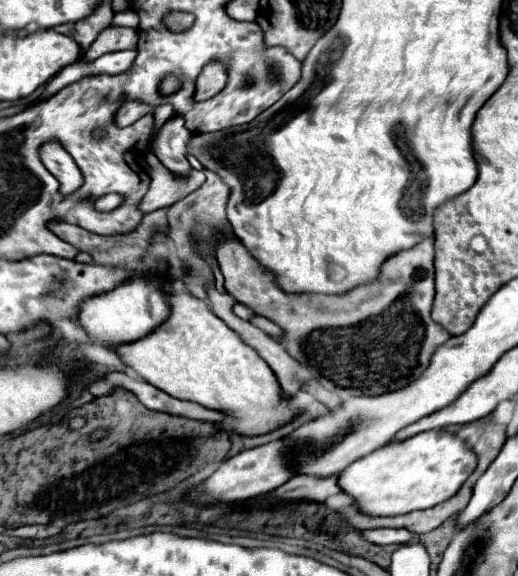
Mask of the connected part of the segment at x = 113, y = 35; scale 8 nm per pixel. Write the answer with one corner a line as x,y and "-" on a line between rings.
107,27
105,31
101,31
97,41
89,47
85,59
95,61
97,57
101,57
105,53
136,49
138,40
138,31
131,27

